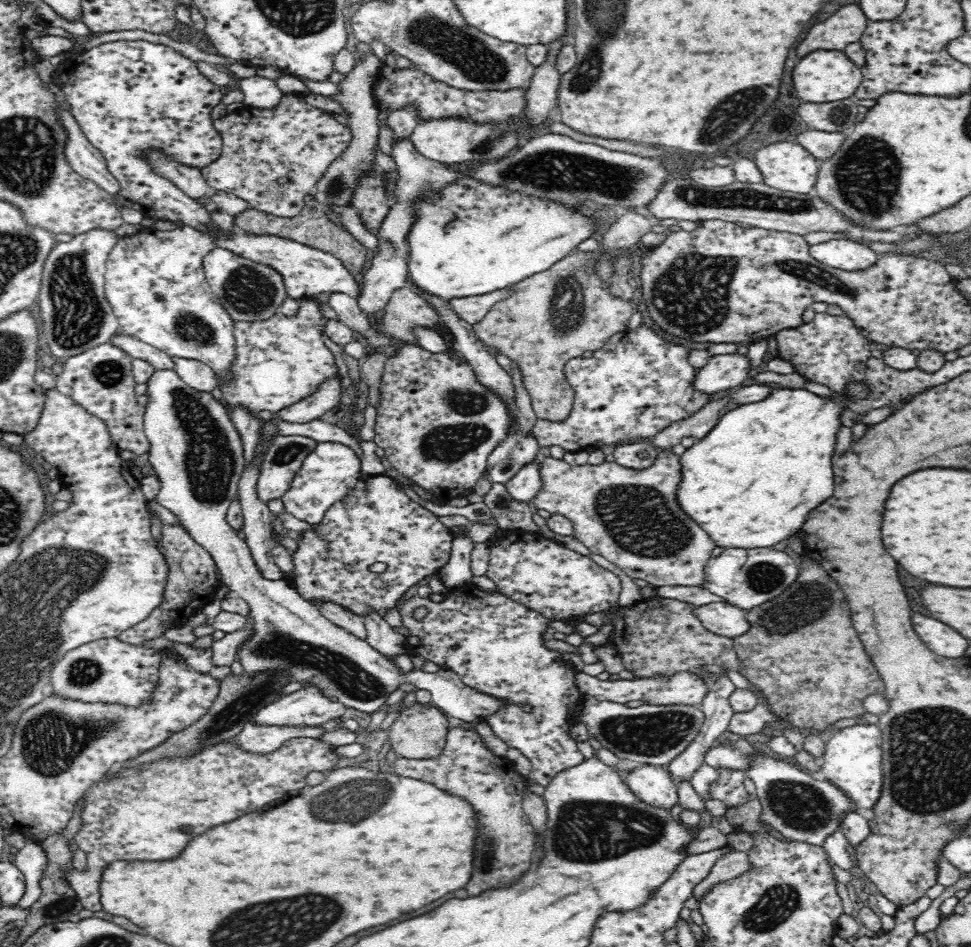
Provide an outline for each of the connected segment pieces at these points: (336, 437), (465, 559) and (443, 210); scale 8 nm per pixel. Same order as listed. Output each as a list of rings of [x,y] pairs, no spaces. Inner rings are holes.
[[[262,410],[257,413],[257,417],[262,420],[275,419],[278,422],[278,430],[280,435],[298,434],[308,436],[319,442],[340,442],[350,448],[362,459],[364,454],[363,449],[355,438],[350,436],[344,429],[335,424],[331,424],[321,419],[306,422],[306,424],[290,424],[290,422],[282,422],[273,416],[274,413]]]
[[[460,529],[457,535],[453,535],[449,561],[438,570],[438,577],[447,588],[470,583],[473,576],[470,571],[470,552],[476,543],[468,535],[468,530]]]
[[[448,186],[440,202],[428,202],[416,230],[412,230],[412,254],[408,269],[412,281],[420,289],[442,298],[464,298],[488,294],[493,290],[516,285],[533,274],[549,270],[563,260],[578,245],[596,234],[596,219],[587,212],[568,214],[564,206],[548,202],[532,202],[532,198],[520,198],[520,194],[504,194],[504,190],[488,190],[488,186]]]

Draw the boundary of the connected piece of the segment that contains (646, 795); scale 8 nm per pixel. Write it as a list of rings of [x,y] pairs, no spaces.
[[[642,763],[623,777],[633,796],[653,808],[667,810],[679,800],[677,784],[666,766]]]

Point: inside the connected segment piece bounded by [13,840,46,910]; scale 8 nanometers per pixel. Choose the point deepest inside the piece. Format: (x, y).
(30, 859)

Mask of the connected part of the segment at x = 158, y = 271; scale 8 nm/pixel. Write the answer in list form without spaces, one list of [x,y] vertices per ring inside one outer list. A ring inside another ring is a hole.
[[[216,191],[216,194],[203,200],[203,206],[214,225],[208,232],[190,225],[180,225],[173,230],[160,231],[153,228],[139,233],[120,237],[106,260],[105,295],[119,322],[121,334],[136,337],[138,340],[163,350],[171,357],[194,359],[212,368],[218,384],[229,383],[229,368],[236,355],[234,324],[229,312],[208,284],[203,270],[205,256],[216,247],[217,232],[229,235],[236,226],[236,215],[248,210],[249,204],[231,193]]]

